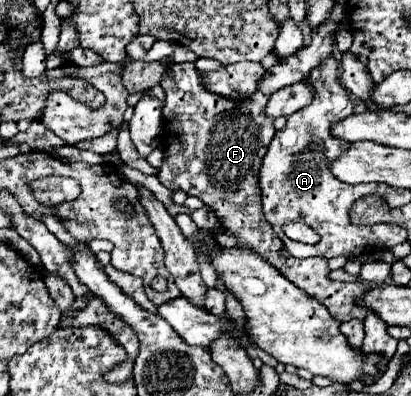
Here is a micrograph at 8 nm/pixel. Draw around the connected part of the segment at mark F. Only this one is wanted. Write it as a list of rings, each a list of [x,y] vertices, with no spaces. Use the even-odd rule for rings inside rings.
[[[333,19],[325,21],[323,27],[319,25],[317,31],[313,31],[313,41],[309,47],[303,47],[301,49],[301,59],[297,55],[291,55],[287,57],[285,61],[277,63],[273,69],[269,69],[269,73],[265,75],[265,79],[261,81],[261,87],[257,93],[253,93],[251,99],[243,99],[243,101],[231,101],[231,99],[225,99],[225,97],[219,97],[215,93],[209,93],[207,89],[203,89],[203,83],[201,83],[201,73],[195,69],[193,63],[181,63],[181,65],[171,65],[167,69],[167,73],[163,75],[163,81],[159,83],[165,91],[165,105],[163,105],[163,139],[161,139],[161,145],[163,145],[163,153],[165,153],[165,159],[163,159],[163,165],[157,173],[157,179],[169,189],[169,191],[185,191],[187,195],[195,195],[199,197],[207,207],[211,207],[223,229],[231,235],[235,235],[239,239],[239,245],[241,247],[247,247],[255,253],[259,253],[263,259],[267,259],[279,273],[283,273],[283,277],[287,277],[293,285],[297,285],[299,289],[303,289],[307,295],[315,297],[321,305],[327,307],[327,311],[339,321],[339,323],[345,323],[345,321],[351,321],[351,319],[365,319],[367,317],[367,309],[365,307],[357,307],[355,305],[355,299],[357,297],[363,297],[365,293],[365,287],[351,287],[343,281],[331,281],[327,277],[329,273],[329,267],[327,267],[327,259],[323,257],[309,257],[309,259],[295,259],[291,257],[281,239],[275,235],[275,231],[271,229],[271,225],[267,225],[267,219],[263,217],[263,209],[261,209],[261,189],[259,189],[259,167],[261,167],[261,161],[267,153],[267,147],[275,135],[275,129],[273,129],[273,121],[271,117],[265,115],[265,105],[269,101],[269,97],[283,89],[285,85],[293,85],[293,83],[299,83],[303,81],[311,69],[315,65],[319,65],[323,59],[327,59],[331,55],[331,47],[335,43],[335,33],[339,31],[339,23],[335,23]]]

